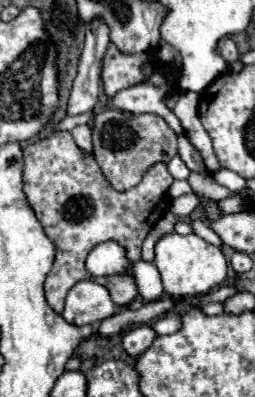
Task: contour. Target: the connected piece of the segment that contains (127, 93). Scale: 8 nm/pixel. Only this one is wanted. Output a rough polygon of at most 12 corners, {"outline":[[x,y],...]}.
{"outline":[[164,73],[108,99],[108,107],[160,115],[178,135],[184,131],[164,105],[170,85]]}

